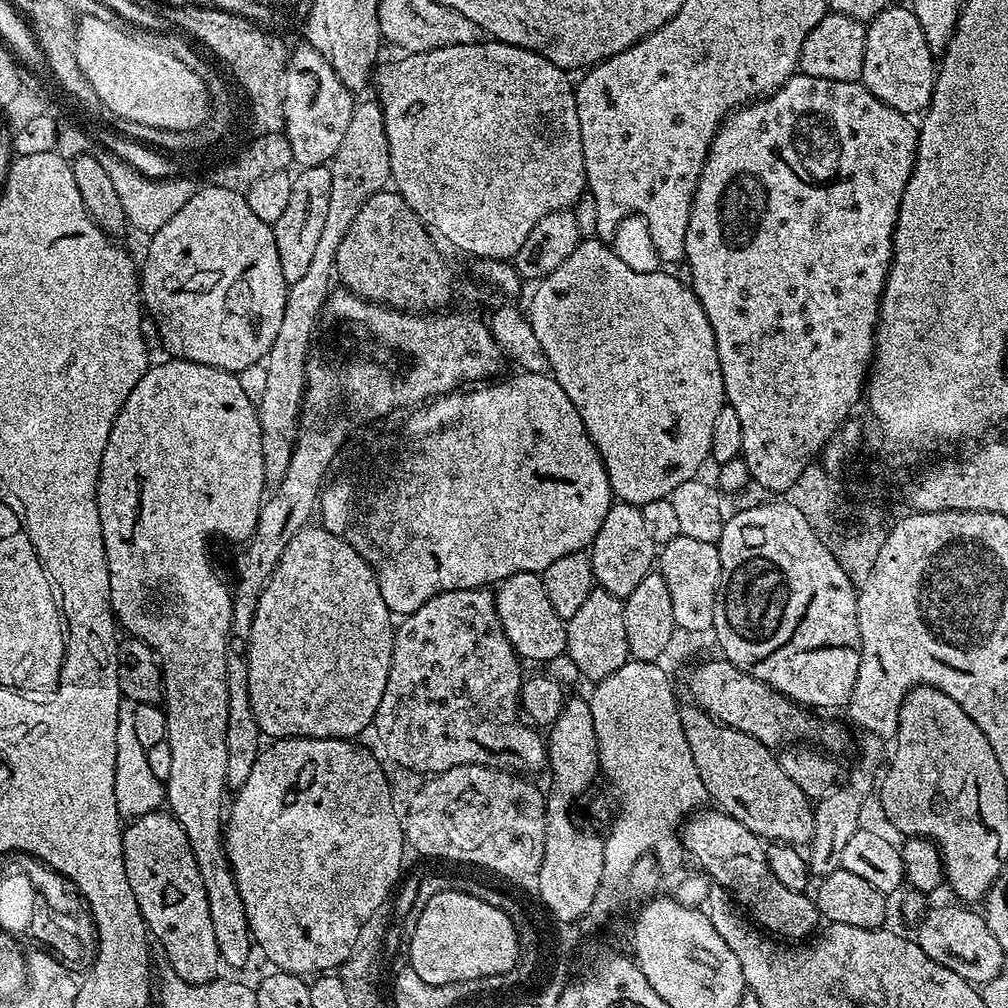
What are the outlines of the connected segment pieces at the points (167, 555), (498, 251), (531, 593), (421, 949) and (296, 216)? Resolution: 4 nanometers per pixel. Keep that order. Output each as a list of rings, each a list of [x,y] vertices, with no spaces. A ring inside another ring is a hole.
[[[183,358],[165,359],[165,364],[153,363],[143,378],[130,390],[126,402],[116,415],[114,426],[108,435],[106,450],[102,450],[100,473],[96,483],[96,505],[98,518],[102,526],[102,542],[106,550],[106,562],[110,574],[110,602],[112,615],[116,617],[119,627],[124,628],[129,637],[149,644],[158,657],[162,673],[162,707],[168,716],[168,745],[170,746],[170,778],[166,782],[166,808],[174,819],[182,826],[186,838],[192,847],[194,858],[198,862],[198,870],[202,874],[202,882],[206,890],[206,898],[210,906],[210,923],[214,926],[214,938],[218,942],[220,959],[232,968],[244,968],[254,956],[254,941],[252,931],[248,928],[246,910],[236,889],[236,879],[232,877],[232,869],[222,847],[222,805],[224,788],[228,784],[226,778],[226,714],[228,713],[228,691],[226,690],[226,654],[228,653],[228,637],[232,631],[232,598],[233,593],[220,581],[218,573],[212,569],[208,561],[208,536],[225,536],[228,540],[247,541],[256,531],[256,523],[260,517],[260,506],[266,499],[266,483],[263,474],[263,460],[259,420],[256,413],[257,405],[244,393],[240,385],[241,377],[235,372],[223,372],[195,364]]]
[[[491,38],[470,46],[442,46],[438,50],[404,54],[399,58],[401,60],[396,60],[393,64],[381,63],[374,72],[374,84],[376,80],[374,96],[384,119],[390,180],[395,191],[399,192],[400,197],[410,206],[410,210],[414,210],[416,217],[424,221],[437,237],[440,235],[442,239],[449,240],[454,247],[469,252],[472,258],[511,261],[522,246],[522,242],[530,238],[530,230],[538,226],[538,218],[546,218],[546,214],[559,208],[572,208],[575,200],[586,192],[576,93],[573,81],[568,81],[569,73],[554,62],[550,62],[545,56]]]
[[[512,572],[495,585],[494,595],[504,637],[512,643],[516,655],[528,660],[556,660],[568,651],[566,621],[546,598],[544,577],[538,572]],[[528,659],[528,660],[527,660]]]
[[[460,891],[434,894],[410,929],[412,941],[408,944],[407,963],[422,982],[449,984],[483,976],[504,976],[521,959],[517,921],[483,895],[471,896]]]
[[[328,166],[300,168],[297,173],[292,176],[286,210],[274,225],[278,242],[278,262],[282,266],[282,278],[286,278],[288,285],[305,277],[306,270],[313,261],[314,250],[318,249],[318,240],[323,232],[330,201],[331,170]]]

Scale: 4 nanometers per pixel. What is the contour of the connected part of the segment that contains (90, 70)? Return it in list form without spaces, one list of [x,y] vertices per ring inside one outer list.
[[[80,16],[76,25],[76,58],[78,66],[82,70],[82,74],[86,74],[86,82],[90,82],[90,86],[94,88],[94,94],[98,94],[98,98],[104,106],[108,107],[115,116],[126,118],[130,122],[142,122],[142,126],[154,126],[155,128],[164,128],[167,132],[183,132],[191,133],[191,128],[196,128],[204,119],[210,116],[210,92],[204,89],[204,84],[200,81],[200,76],[196,72],[191,72],[182,61],[176,56],[171,56],[168,52],[159,52],[156,48],[151,48],[144,40],[135,40],[128,32],[123,32],[119,28],[119,23],[112,20],[103,20],[102,18],[92,18],[90,16]]]

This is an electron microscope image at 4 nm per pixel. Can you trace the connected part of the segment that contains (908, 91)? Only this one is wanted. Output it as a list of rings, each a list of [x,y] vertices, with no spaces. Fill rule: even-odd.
[[[911,7],[884,8],[879,15],[867,21],[866,27],[866,50],[860,75],[864,87],[896,112],[923,113],[932,102],[938,64],[930,46],[926,46],[926,34],[922,34],[922,26],[918,26],[918,18]]]

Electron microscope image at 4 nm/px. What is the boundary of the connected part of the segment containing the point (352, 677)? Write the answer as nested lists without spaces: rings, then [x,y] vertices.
[[[305,526],[301,528],[290,542],[286,542],[286,550],[282,550],[282,558],[272,576],[265,584],[258,598],[256,615],[252,618],[252,633],[248,643],[248,689],[250,690],[250,706],[254,710],[254,718],[258,722],[261,733],[268,738],[295,738],[297,736],[317,736],[323,740],[343,740],[356,738],[359,732],[369,731],[376,719],[378,702],[382,702],[382,690],[386,690],[386,678],[390,674],[390,658],[392,657],[392,637],[394,635],[394,614],[382,602],[382,590],[378,590],[376,573],[365,557],[361,556],[352,541],[344,536],[336,536],[322,526]]]

